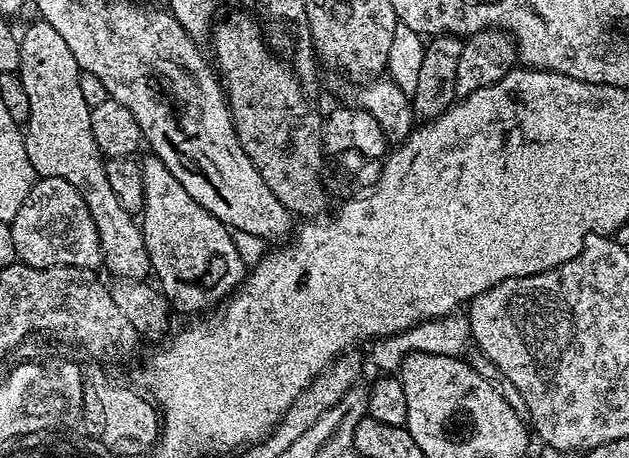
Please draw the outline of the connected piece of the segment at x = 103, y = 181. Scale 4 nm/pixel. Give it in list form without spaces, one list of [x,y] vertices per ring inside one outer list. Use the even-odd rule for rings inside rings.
[[[40,19],[34,21],[34,25],[27,26],[25,34],[22,32],[19,37],[21,43],[19,76],[27,91],[27,103],[31,103],[29,124],[24,130],[27,159],[31,159],[31,167],[38,178],[67,179],[67,183],[71,183],[71,187],[75,187],[79,195],[83,195],[83,203],[87,203],[87,211],[91,211],[91,219],[95,219],[95,231],[99,231],[104,268],[106,270],[109,268],[114,278],[126,277],[129,281],[148,278],[151,273],[149,256],[143,243],[138,218],[132,213],[123,211],[123,207],[119,207],[119,199],[107,184],[106,158],[95,143],[95,135],[91,131],[90,107],[83,99],[83,90],[79,88],[79,79],[83,71],[75,63],[75,55],[71,55],[71,50],[59,35],[59,31],[55,31],[51,23]]]

